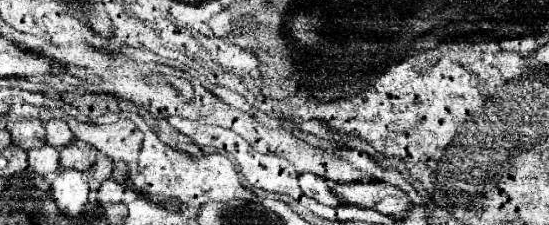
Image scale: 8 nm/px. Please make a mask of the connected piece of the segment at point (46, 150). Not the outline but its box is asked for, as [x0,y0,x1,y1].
[28,143,60,175]

